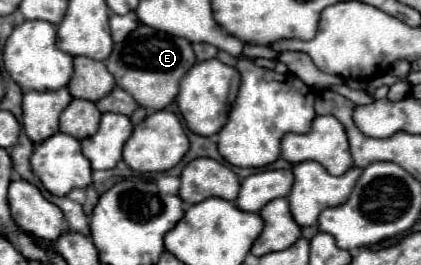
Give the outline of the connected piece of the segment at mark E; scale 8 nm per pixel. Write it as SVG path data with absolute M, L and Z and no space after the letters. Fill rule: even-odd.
M139 25L123 43L117 43L111 55L103 61L107 71L115 77L115 85L123 87L135 97L135 101L151 111L169 107L179 91L179 79L191 69L195 61L193 47L183 37L173 37L161 31L155 31L147 25Z

